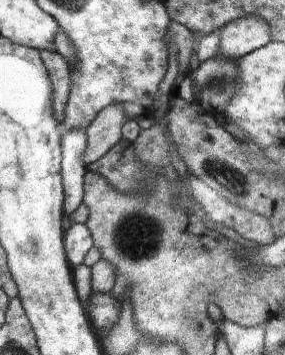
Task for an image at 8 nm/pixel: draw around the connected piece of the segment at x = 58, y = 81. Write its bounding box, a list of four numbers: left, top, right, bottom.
[41,50,74,121]

